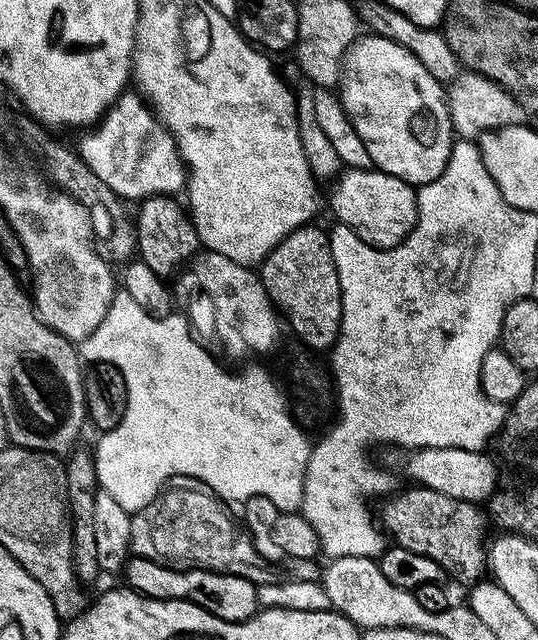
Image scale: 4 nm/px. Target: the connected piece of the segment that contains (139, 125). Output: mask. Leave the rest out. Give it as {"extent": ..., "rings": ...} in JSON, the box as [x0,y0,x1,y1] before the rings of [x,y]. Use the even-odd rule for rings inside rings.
{"extent":[79,93,187,202],"rings":[[[122,93],[96,128],[88,131],[91,133],[82,140],[79,147],[79,155],[84,163],[125,202],[141,202],[146,198],[157,198],[159,194],[181,192],[187,177],[186,165],[173,134],[146,99],[135,94]]]}

